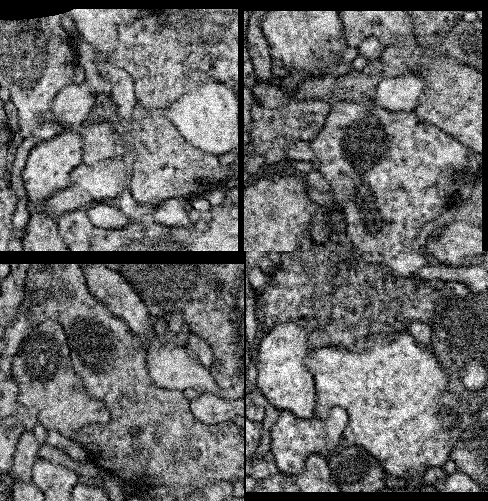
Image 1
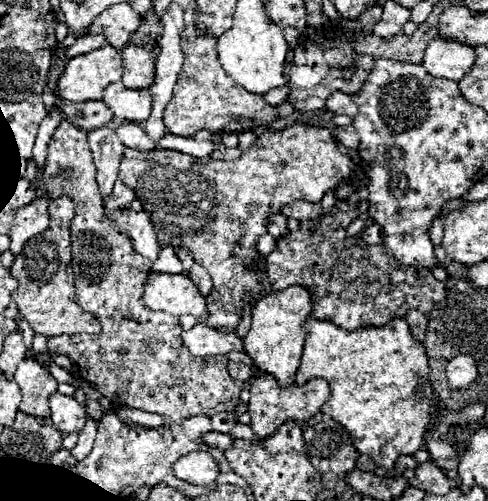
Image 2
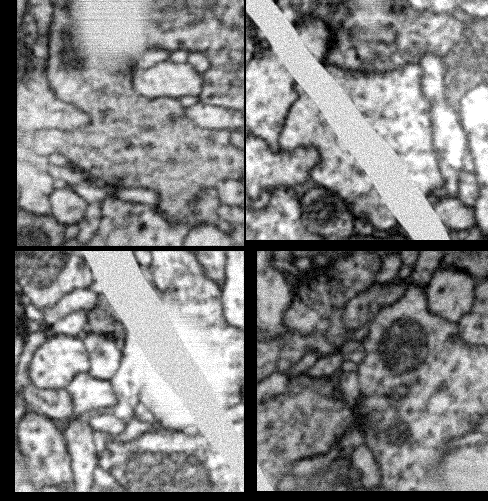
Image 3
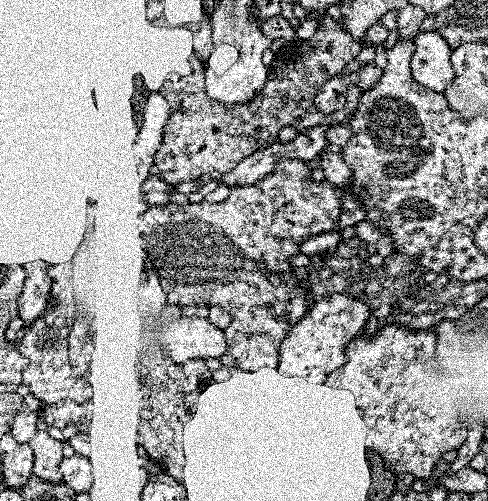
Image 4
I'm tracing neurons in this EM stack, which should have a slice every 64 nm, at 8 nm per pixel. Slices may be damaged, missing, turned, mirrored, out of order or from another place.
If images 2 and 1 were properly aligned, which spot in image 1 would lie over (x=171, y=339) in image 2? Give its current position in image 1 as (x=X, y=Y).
(x=182, y=413)

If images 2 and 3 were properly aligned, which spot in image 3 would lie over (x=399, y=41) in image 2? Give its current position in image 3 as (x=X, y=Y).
(x=396, y=284)

